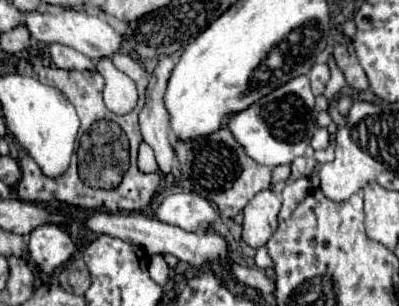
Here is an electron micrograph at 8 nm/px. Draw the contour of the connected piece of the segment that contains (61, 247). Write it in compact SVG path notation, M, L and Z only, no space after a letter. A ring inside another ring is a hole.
M39 225L29 235L29 257L37 263L39 269L51 273L55 267L63 265L71 253L75 251L75 245L65 229L59 229L57 225Z

